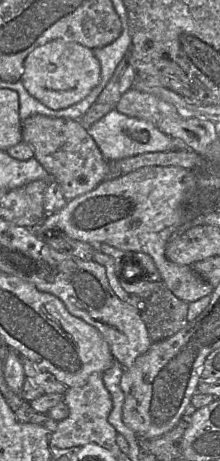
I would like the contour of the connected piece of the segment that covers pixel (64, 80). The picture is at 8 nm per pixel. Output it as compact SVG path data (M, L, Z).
M55 39L27 55L20 80L31 96L53 110L60 110L83 100L99 84L100 77L100 63L92 49L76 42Z

